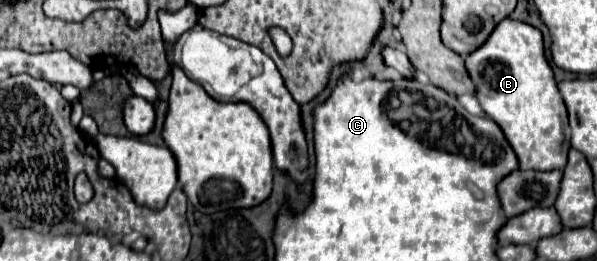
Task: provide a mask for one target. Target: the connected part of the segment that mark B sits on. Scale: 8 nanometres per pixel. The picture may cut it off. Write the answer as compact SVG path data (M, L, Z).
M504 18L476 52L464 56L464 66L476 86L474 96L480 108L508 138L518 158L518 170L562 168L570 148L564 136L568 116L562 96L556 90L552 66L544 56L540 30Z

